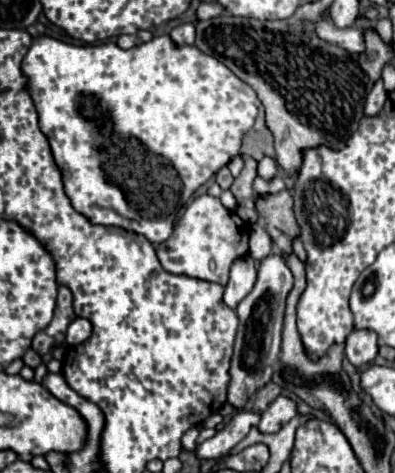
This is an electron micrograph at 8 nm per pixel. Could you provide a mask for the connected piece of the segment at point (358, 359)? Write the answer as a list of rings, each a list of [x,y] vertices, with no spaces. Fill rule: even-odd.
[[[354,329],[346,339],[346,355],[354,367],[370,365],[378,355],[378,335],[368,329]]]

